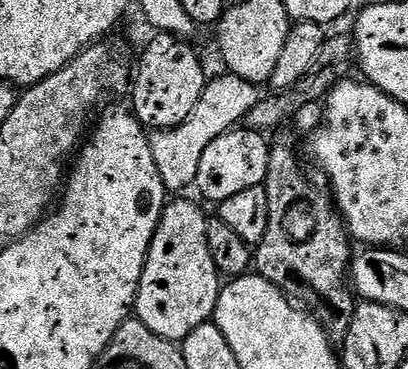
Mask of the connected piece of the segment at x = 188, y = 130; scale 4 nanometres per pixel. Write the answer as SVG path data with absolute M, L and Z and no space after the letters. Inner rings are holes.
M229 72L223 75L223 78L211 77L207 81L200 100L196 100L196 108L192 108L192 116L188 116L184 124L171 130L155 130L149 135L152 160L156 160L156 172L160 172L160 180L168 192L186 192L189 186L191 189L198 180L204 148L221 134L235 129L260 101L259 87L255 83Z

